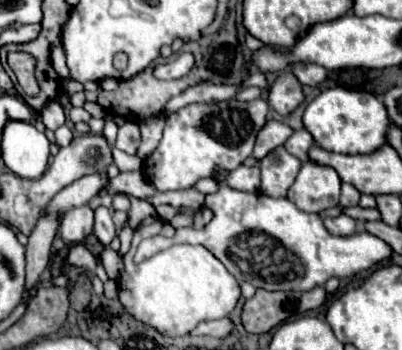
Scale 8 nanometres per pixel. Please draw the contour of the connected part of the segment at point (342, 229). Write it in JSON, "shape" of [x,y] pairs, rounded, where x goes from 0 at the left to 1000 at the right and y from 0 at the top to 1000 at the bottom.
{"shape":[[[836,617],[836,623],[806,623],[806,646],[821,669],[831,674],[871,674],[886,663],[886,629],[876,629],[871,617]]]}

